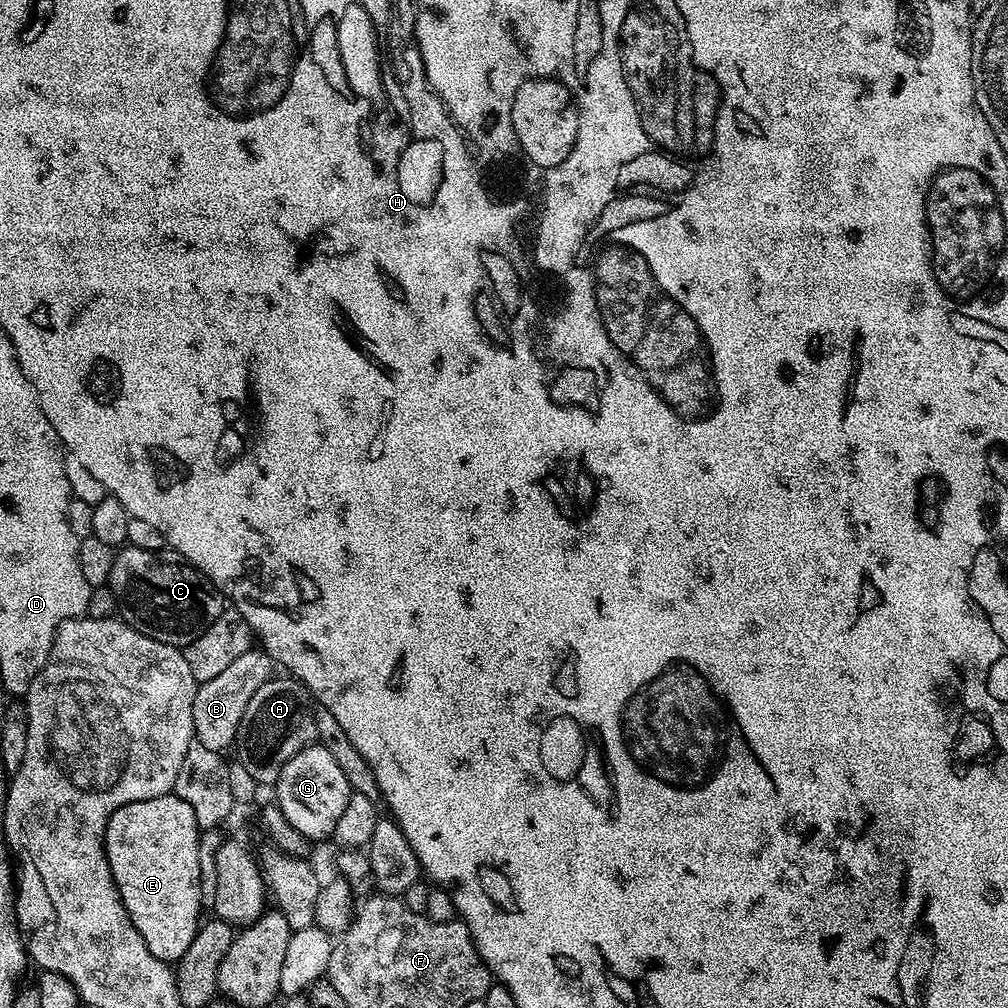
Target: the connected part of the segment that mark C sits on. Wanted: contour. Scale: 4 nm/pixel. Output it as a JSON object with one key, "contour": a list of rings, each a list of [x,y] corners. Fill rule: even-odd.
{"contour":[[[124,546],[116,552],[107,587],[116,599],[119,619],[163,644],[186,646],[206,630],[214,618],[226,611],[225,597],[207,578],[175,552],[138,550]],[[165,555],[165,556],[164,556]]]}

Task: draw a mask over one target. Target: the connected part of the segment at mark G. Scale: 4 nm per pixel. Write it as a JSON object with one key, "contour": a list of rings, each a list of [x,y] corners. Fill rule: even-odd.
{"contour":[[[313,742],[308,747],[298,750],[290,762],[286,762],[275,782],[275,803],[286,814],[286,822],[298,830],[309,842],[328,840],[334,826],[338,826],[338,818],[342,814],[346,802],[353,792],[350,782],[346,782],[346,774],[334,762],[334,754],[323,748],[320,743]]]}

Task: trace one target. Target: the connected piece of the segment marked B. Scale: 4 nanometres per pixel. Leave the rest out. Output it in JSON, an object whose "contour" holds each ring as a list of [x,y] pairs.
{"contour":[[[253,646],[242,658],[237,658],[222,674],[210,678],[210,682],[199,685],[194,694],[194,740],[206,746],[206,750],[223,753],[224,748],[231,749],[236,742],[238,726],[250,698],[258,694],[260,687],[273,679],[274,661],[267,652]]]}

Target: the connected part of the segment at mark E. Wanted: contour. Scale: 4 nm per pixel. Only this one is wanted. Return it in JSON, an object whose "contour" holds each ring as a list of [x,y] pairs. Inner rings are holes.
{"contour":[[[174,794],[130,802],[114,810],[106,826],[104,849],[110,862],[110,874],[118,886],[118,894],[126,906],[130,922],[134,922],[138,934],[142,934],[142,942],[146,942],[150,954],[159,960],[179,962],[186,950],[190,950],[190,942],[194,942],[194,934],[202,923],[202,890],[198,866],[201,831],[194,818],[194,809]]]}

